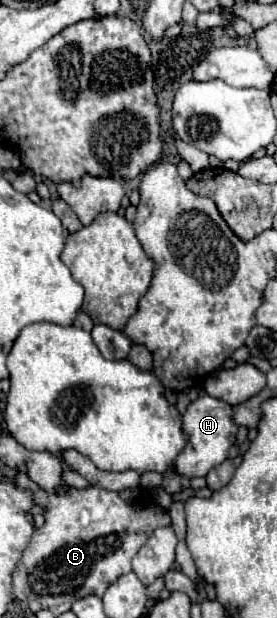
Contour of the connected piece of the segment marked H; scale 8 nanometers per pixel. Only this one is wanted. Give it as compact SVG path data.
M208 394L196 398L188 404L186 414L182 416L182 432L186 434L186 446L182 448L180 456L174 460L174 468L180 476L194 478L206 476L214 466L220 466L228 458L228 450L236 440L236 424L232 422L232 406L212 398Z

